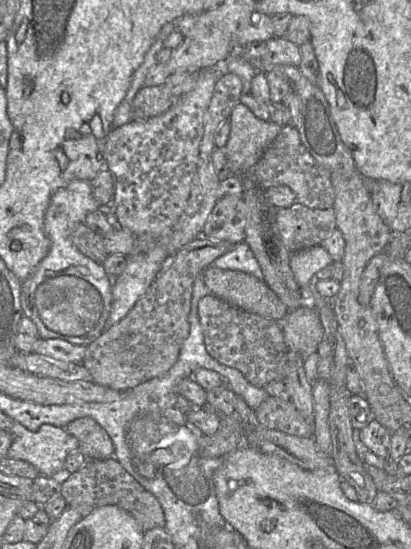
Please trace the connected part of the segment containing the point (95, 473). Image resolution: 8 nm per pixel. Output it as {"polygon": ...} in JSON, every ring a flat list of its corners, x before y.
{"polygon":[[114,457,87,459,78,471,62,477,61,493,68,506,77,509,83,518,100,507,116,505,132,515,144,532,165,527,166,524,164,510,156,496,145,489]]}

